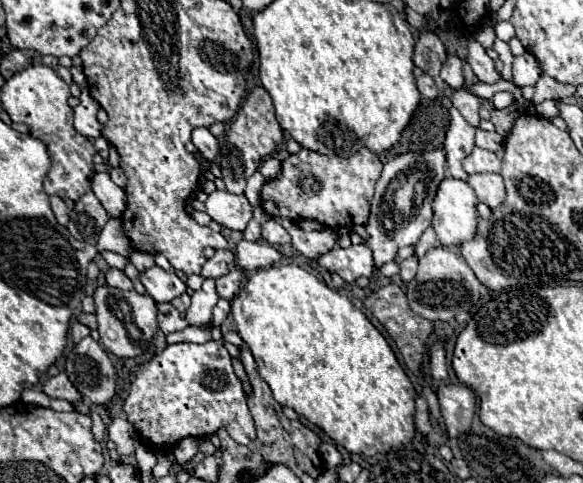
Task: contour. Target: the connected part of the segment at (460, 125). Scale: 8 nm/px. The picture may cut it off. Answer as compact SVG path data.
M450 108L450 126L446 132L444 150L446 150L448 172L454 178L460 178L460 180L468 178L468 174L462 170L462 158L468 156L474 148L474 132L476 128L470 126L456 108Z

